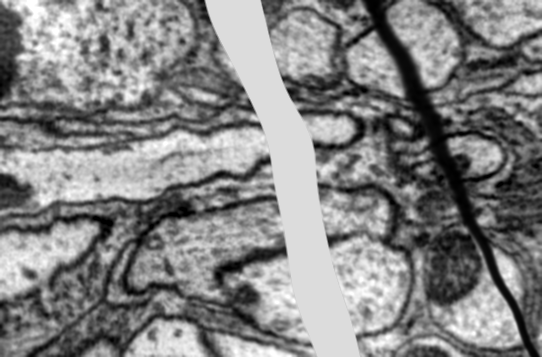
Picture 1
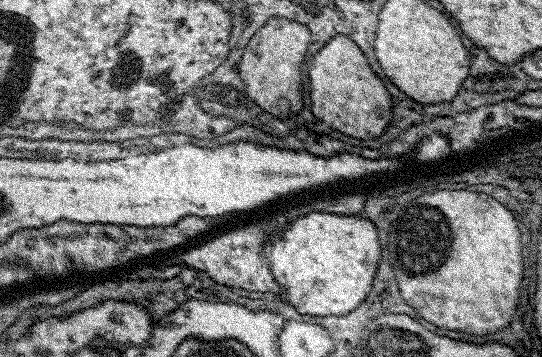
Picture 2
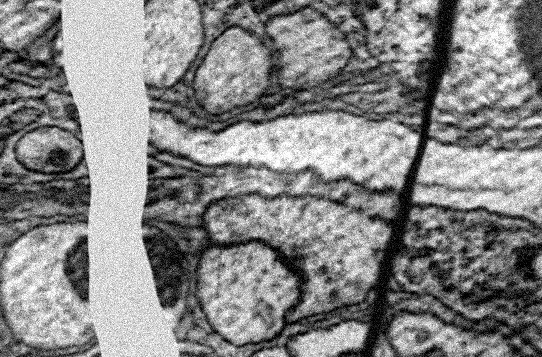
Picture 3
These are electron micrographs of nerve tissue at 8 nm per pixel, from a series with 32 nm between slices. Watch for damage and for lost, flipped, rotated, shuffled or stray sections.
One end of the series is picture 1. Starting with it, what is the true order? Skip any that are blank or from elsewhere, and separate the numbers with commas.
1, 2, 3

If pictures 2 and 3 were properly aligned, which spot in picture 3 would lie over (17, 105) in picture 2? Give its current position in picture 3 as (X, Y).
(540, 90)

